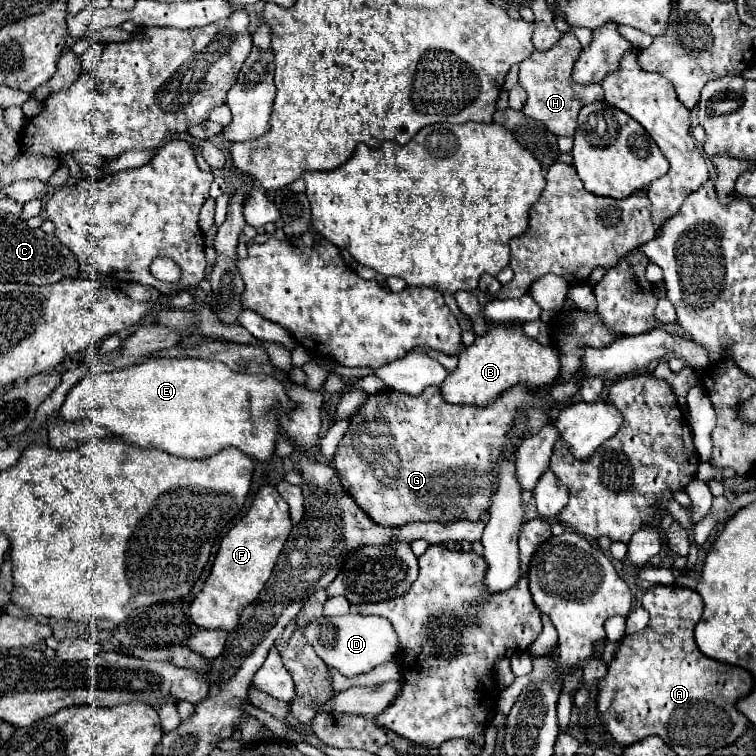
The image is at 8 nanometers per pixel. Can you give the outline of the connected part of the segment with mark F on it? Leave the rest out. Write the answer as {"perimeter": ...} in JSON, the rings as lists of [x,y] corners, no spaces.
{"perimeter":[[[264,485],[240,523],[236,523],[222,539],[212,573],[206,579],[204,589],[194,597],[190,605],[190,617],[200,629],[224,629],[232,631],[238,625],[238,617],[246,605],[250,605],[264,589],[276,559],[284,547],[284,541],[292,529],[288,503],[278,495],[272,485]]]}

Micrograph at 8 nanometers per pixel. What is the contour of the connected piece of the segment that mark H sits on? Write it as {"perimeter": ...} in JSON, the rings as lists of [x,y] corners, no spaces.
{"perimeter":[[[568,31],[552,49],[534,51],[524,63],[520,63],[520,85],[528,93],[528,101],[522,111],[526,117],[544,123],[554,135],[572,137],[578,111],[588,103],[604,101],[604,91],[600,85],[580,85],[572,81],[572,67],[580,55],[580,49],[582,45],[578,43],[576,35]]]}

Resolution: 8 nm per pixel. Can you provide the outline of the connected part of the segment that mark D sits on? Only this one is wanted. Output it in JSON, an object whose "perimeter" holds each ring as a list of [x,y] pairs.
{"perimeter":[[[342,615],[342,617],[318,617],[304,629],[306,639],[314,647],[316,655],[328,665],[338,669],[344,677],[356,677],[372,671],[376,665],[396,659],[400,653],[400,641],[392,623],[380,615]]]}

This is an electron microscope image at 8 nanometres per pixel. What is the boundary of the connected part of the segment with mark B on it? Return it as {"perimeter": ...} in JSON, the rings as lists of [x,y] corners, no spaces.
{"perimeter":[[[496,325],[490,333],[476,337],[470,347],[460,351],[458,367],[448,373],[444,385],[440,385],[440,393],[448,403],[468,403],[468,405],[488,405],[502,391],[526,381],[528,385],[548,385],[558,377],[560,359],[558,351],[552,345],[540,345],[538,341],[526,337],[520,325],[504,327]]]}

